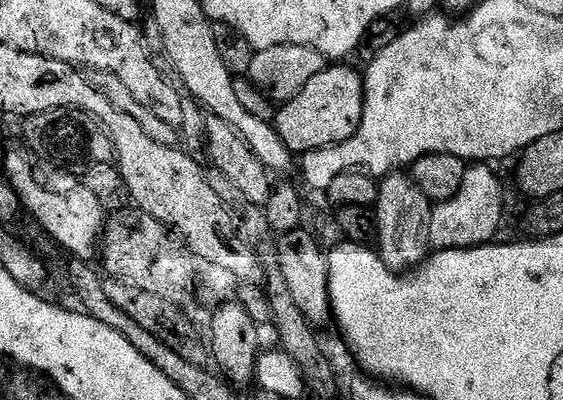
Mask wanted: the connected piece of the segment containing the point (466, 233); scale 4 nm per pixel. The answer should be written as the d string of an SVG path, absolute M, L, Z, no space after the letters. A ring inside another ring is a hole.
M488 164L468 166L461 188L453 198L438 202L431 210L429 239L434 250L469 249L490 244L503 217L503 189L498 177Z

